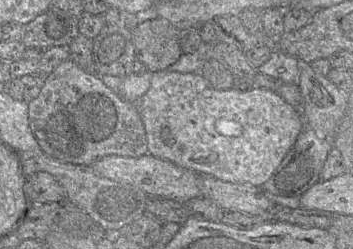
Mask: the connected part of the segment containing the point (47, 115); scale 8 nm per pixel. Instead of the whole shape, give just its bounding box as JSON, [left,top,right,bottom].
[28,58,148,165]

